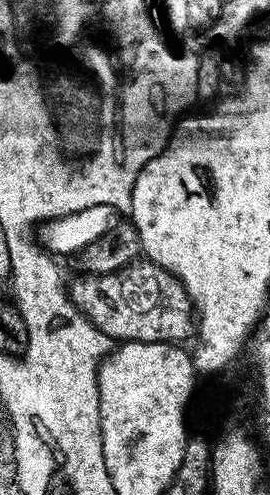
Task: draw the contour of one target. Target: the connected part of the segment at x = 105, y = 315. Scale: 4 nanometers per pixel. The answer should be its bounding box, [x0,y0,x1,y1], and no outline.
[68,260,196,344]

